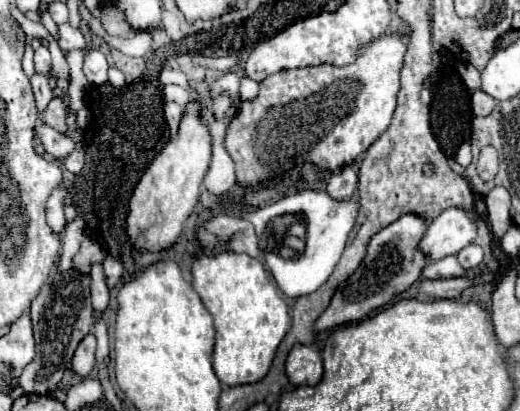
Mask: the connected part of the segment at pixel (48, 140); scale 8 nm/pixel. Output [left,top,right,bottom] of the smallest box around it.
[34,124,74,158]

